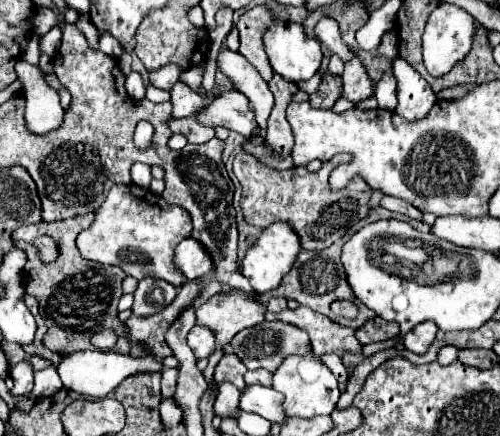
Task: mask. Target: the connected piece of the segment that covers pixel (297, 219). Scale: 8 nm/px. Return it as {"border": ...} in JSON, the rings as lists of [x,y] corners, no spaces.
{"border":[[[239,152],[233,162],[233,172],[243,186],[241,210],[245,214],[245,222],[251,226],[267,228],[269,224],[283,220],[283,222],[293,224],[295,232],[301,236],[301,244],[305,250],[319,252],[331,246],[333,242],[337,242],[339,238],[347,234],[347,228],[351,228],[353,224],[357,224],[371,212],[369,200],[371,200],[373,190],[363,180],[353,180],[351,186],[341,192],[333,192],[327,184],[329,172],[345,158],[349,156],[337,154],[329,162],[325,162],[319,172],[311,174],[303,166],[295,166],[281,172],[271,170],[259,164],[253,156]]]}

